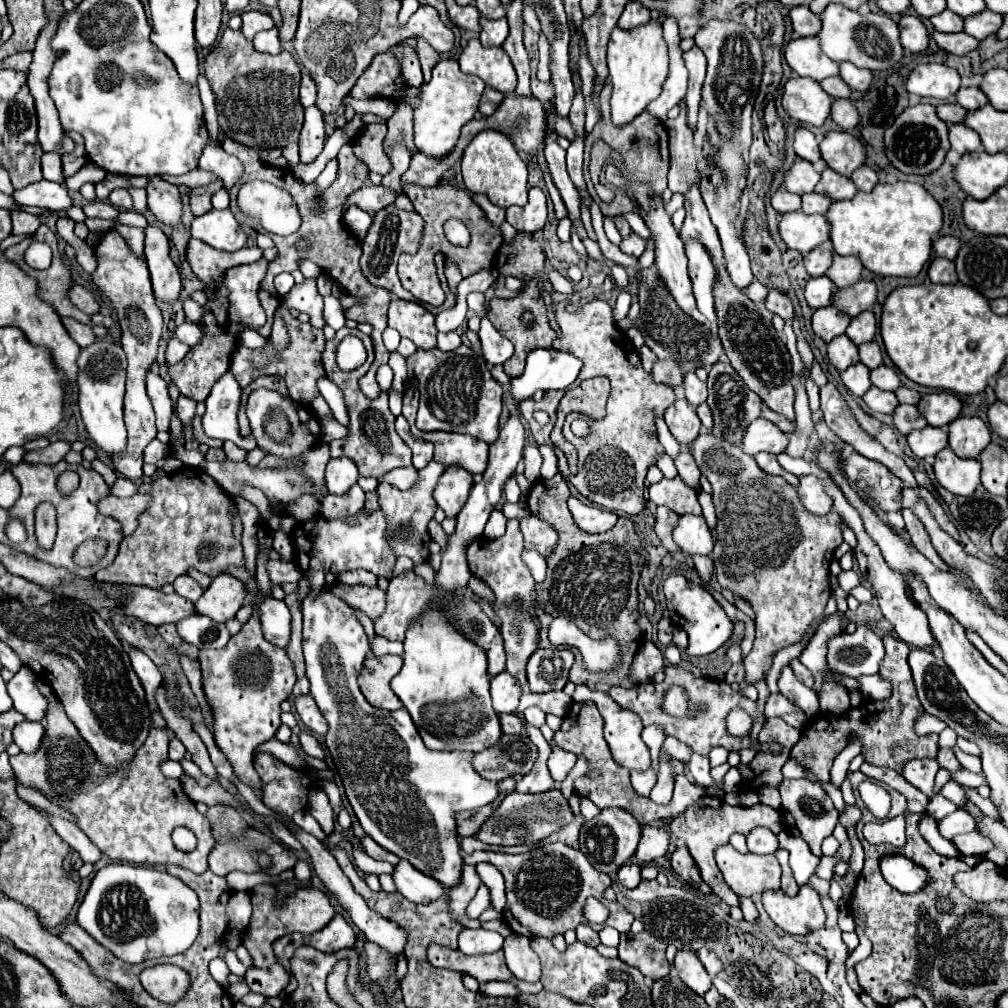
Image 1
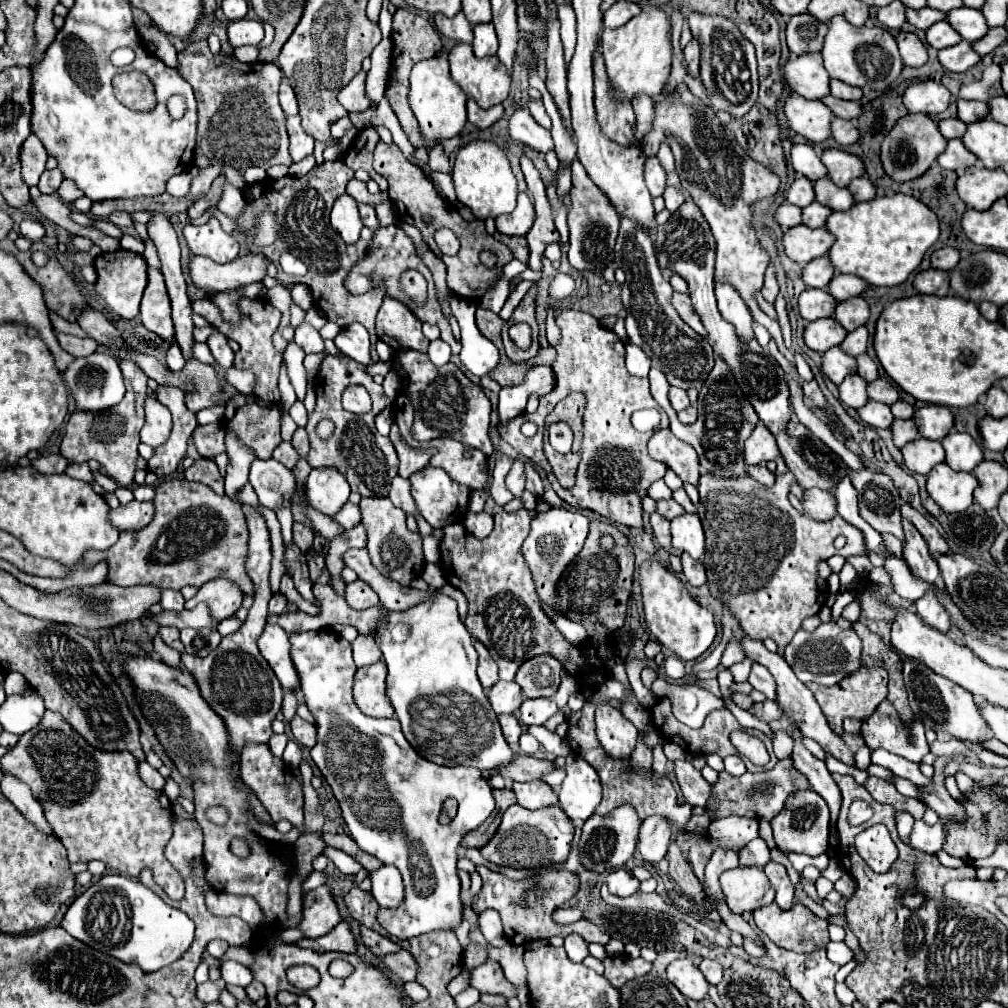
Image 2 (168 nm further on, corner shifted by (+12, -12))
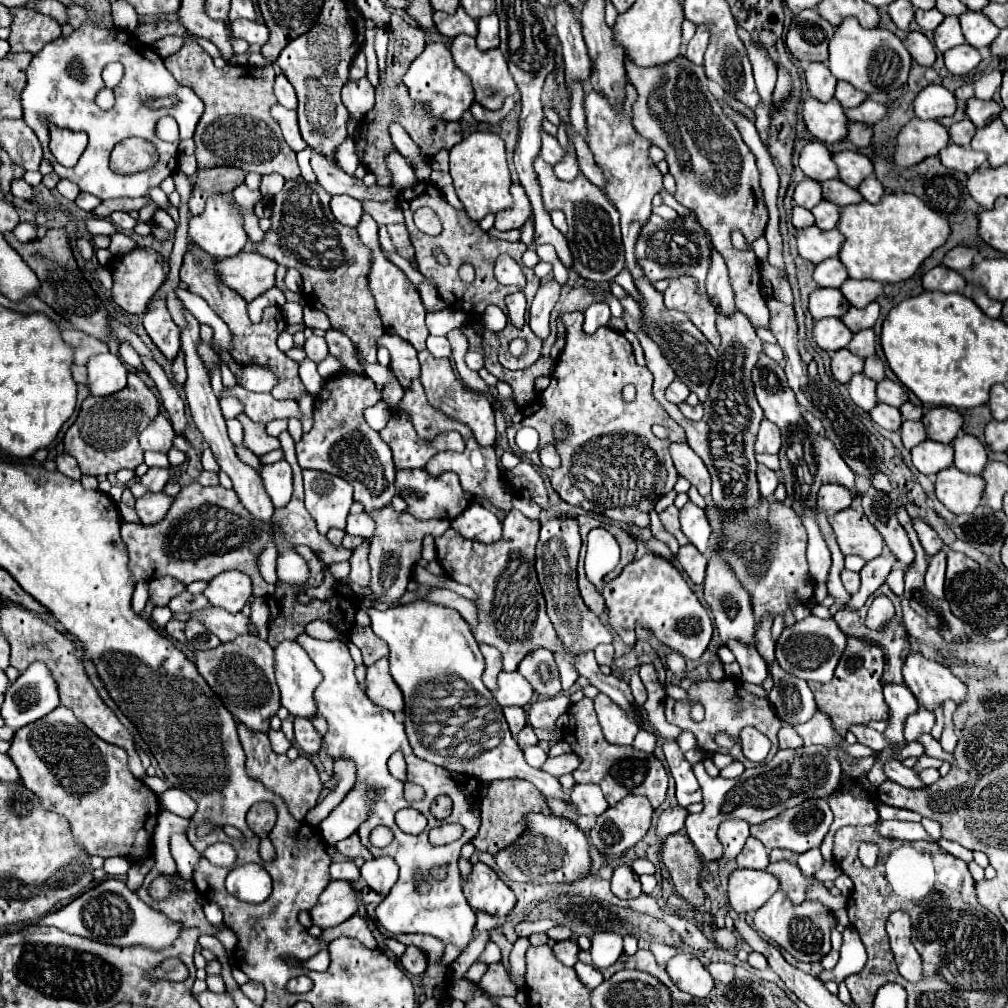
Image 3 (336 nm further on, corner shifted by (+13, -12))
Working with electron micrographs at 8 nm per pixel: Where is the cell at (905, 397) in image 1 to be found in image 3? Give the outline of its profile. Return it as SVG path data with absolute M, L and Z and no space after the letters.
M910 402L902 404L902 406L900 406L900 412L902 412L902 416L904 416L906 420L920 420L920 418L922 418L922 408L918 408L918 406L910 404Z

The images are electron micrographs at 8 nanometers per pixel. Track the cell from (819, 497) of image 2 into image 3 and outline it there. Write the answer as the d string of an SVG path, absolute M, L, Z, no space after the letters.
M824 484L818 492L818 506L824 510L844 510L850 508L856 498L856 492L850 492L840 484Z

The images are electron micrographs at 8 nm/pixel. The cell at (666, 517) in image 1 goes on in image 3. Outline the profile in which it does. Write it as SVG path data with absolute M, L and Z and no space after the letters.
M676 506L666 508L666 510L660 514L660 520L662 520L664 528L666 528L670 534L674 534L674 536L676 536L676 540L678 540L680 544L688 544L688 538L686 538L686 536L682 534L682 530L680 530L680 522L678 522L678 508L676 508Z

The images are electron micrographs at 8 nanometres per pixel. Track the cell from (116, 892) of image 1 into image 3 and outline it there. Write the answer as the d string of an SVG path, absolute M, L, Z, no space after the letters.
M114 878L104 880L98 886L90 888L88 892L72 900L68 906L50 912L42 920L38 920L36 926L54 926L62 932L78 934L82 938L90 938L102 944L112 944L112 946L142 944L154 950L162 950L170 946L180 934L180 924L170 922L164 914L152 910L136 894L132 894L122 880L114 880Z

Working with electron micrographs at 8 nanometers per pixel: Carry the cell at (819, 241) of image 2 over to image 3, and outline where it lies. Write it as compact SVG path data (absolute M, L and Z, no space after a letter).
M810 226L804 228L796 234L796 246L798 246L798 254L814 264L838 256L842 242L846 238L840 234L840 230L820 230L818 226Z

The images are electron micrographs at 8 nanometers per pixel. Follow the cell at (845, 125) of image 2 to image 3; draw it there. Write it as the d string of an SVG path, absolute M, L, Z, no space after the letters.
M850 122L848 124L848 140L858 146L858 148L864 148L872 142L872 128L862 124L862 122Z

